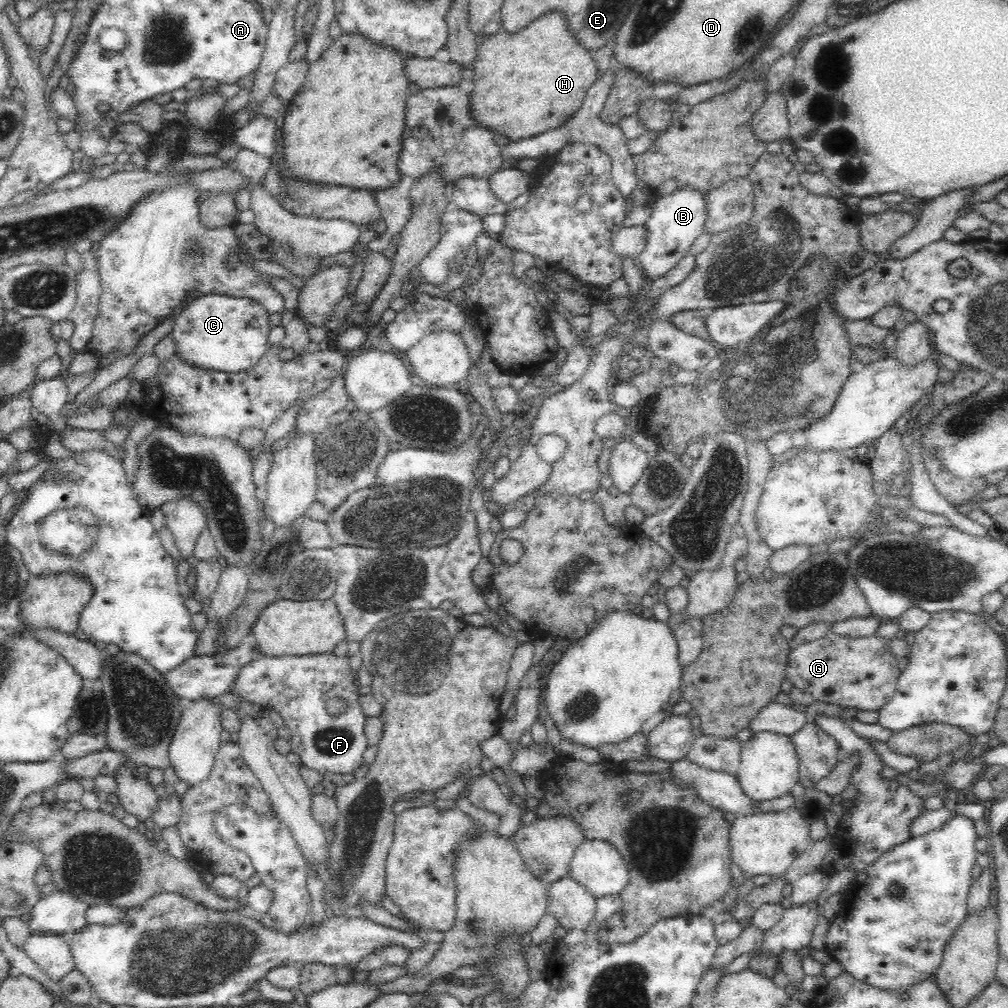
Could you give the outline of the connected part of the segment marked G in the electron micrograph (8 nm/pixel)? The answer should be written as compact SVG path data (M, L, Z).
M828 633L822 638L799 644L789 652L788 662L785 668L785 678L792 682L793 686L811 694L815 700L838 704L843 708L857 708L858 710L878 711L883 704L892 698L896 692L900 668L898 658L890 650L889 640L872 635L867 637L850 638L834 633Z

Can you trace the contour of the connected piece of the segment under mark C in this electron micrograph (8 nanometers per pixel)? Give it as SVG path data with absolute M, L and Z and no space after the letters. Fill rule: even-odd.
M198 294L175 318L176 352L190 365L208 371L241 372L255 366L269 347L269 312L256 300L229 294Z

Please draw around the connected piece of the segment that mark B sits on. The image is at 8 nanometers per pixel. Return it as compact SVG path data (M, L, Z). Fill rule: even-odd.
M696 189L676 191L653 202L650 215L642 225L646 231L646 244L642 252L635 257L647 280L653 281L663 277L687 255L692 242L702 234L704 222L706 222L706 198Z

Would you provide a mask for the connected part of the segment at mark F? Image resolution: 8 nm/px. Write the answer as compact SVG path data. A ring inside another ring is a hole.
M331 652L308 656L260 656L256 660L250 660L240 669L233 684L233 692L249 700L254 706L258 704L261 707L272 706L282 716L288 730L290 730L291 752L298 754L300 764L304 764L304 766L316 770L322 775L325 772L333 772L334 774L354 773L356 768L362 766L362 754L369 744L366 742L364 734L366 715L362 712L358 702L358 698L361 696L358 693L359 684L350 672L348 664L350 661L346 655L336 656ZM335 696L343 698L347 707L344 713L331 716L326 709L326 702Z

